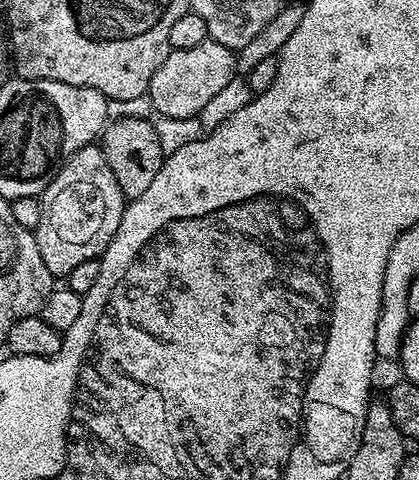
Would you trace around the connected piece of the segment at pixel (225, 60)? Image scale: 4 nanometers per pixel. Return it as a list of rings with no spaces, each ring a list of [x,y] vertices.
[[[211,38],[198,46],[190,46],[190,50],[173,48],[162,62],[162,66],[158,66],[148,87],[147,99],[152,100],[155,115],[166,118],[199,117],[206,102],[212,101],[237,75],[236,57],[237,53],[233,49],[222,46]]]

